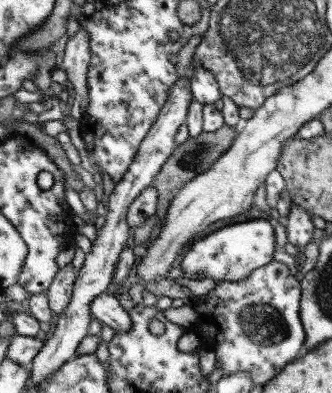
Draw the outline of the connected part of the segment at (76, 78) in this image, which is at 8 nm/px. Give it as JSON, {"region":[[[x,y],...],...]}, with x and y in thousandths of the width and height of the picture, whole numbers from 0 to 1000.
{"region":[[[247,69],[199,104],[184,155],[184,173],[196,178],[205,211],[223,229],[211,293],[235,305],[253,290],[265,260],[259,188],[271,155],[265,94]]]}

